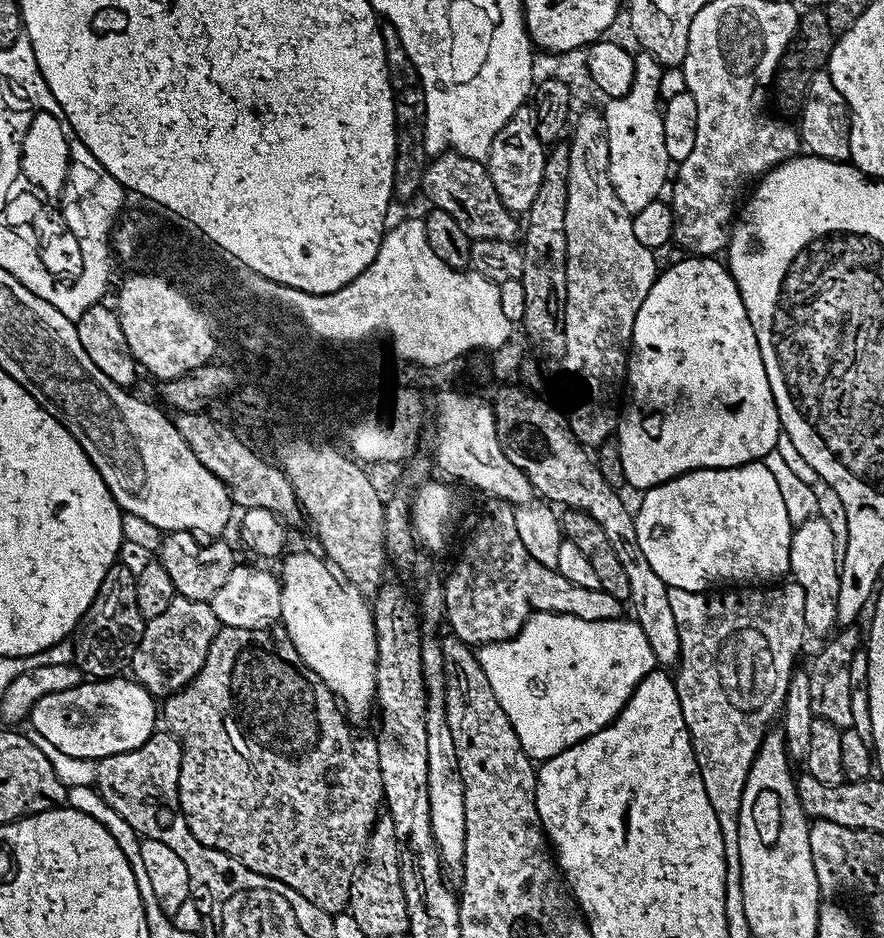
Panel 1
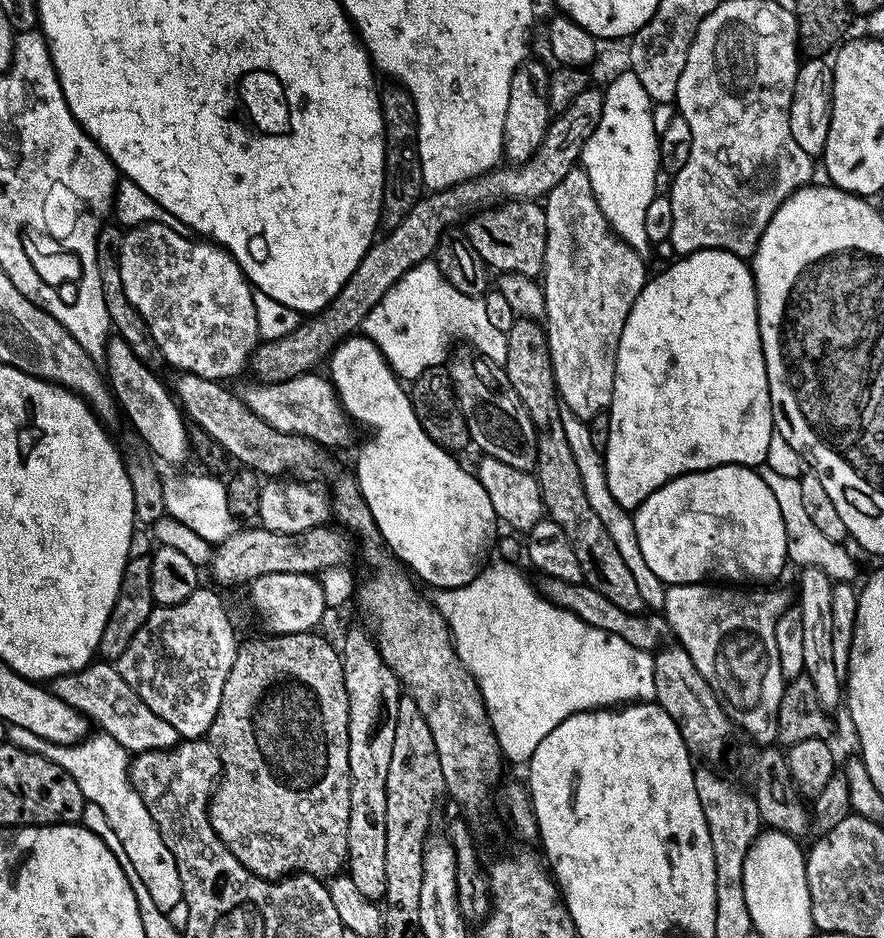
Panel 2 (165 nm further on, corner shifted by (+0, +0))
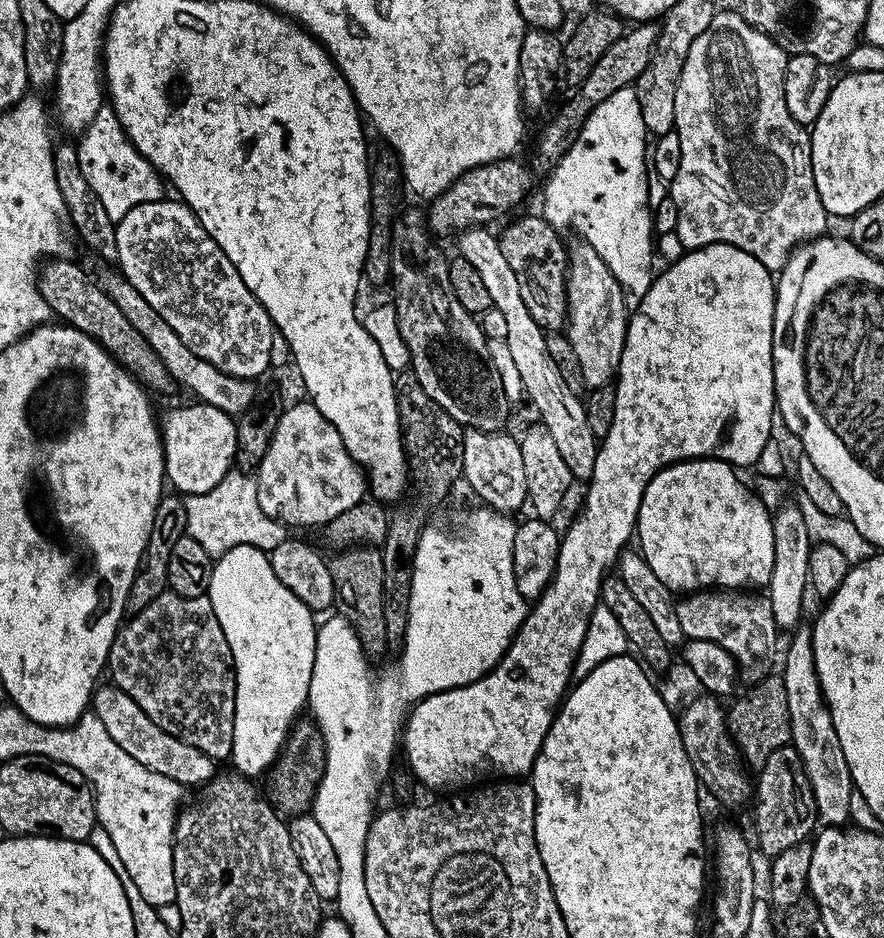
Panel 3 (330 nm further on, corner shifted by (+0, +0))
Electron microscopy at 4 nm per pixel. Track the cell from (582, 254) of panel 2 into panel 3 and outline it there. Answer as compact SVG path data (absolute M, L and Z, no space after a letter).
M576 242L568 248L568 323L566 335L578 357L578 370L588 390L612 384L620 371L630 310L624 301L624 288L610 274L589 244Z

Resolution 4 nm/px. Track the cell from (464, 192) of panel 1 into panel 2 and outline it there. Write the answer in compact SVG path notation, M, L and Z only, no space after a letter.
M510 200L495 208L477 212L467 221L470 246L478 250L489 269L497 273L513 272L533 278L544 271L546 258L546 214L536 200Z

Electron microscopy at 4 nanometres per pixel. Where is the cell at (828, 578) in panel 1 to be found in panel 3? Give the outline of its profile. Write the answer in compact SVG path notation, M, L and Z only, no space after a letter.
M797 627L791 636L792 641L788 644L788 653L784 656L784 669L782 669L786 702L790 702L792 736L790 742L798 750L807 777L811 780L819 819L829 827L841 827L850 820L850 796L855 792L853 780L850 778L846 756L842 746L839 745L838 732L834 729L828 703L824 701L818 682L818 670L814 666L811 627Z

